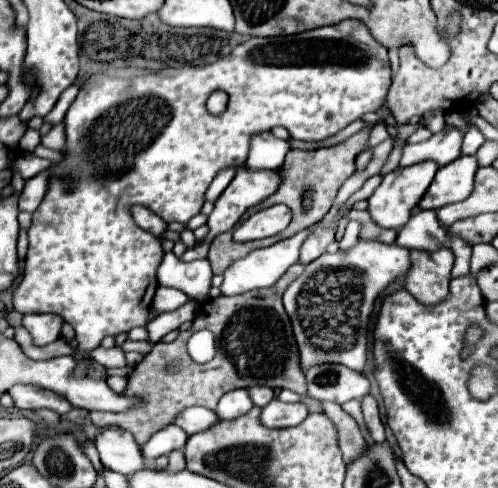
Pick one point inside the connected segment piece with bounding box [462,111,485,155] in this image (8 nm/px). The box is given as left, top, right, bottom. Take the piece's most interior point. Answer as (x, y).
(473, 138)

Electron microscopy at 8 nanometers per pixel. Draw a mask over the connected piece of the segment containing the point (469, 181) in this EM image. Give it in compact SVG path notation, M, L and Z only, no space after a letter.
M459 156L455 162L437 170L419 208L439 210L445 204L461 202L473 192L473 180L479 164L475 156Z

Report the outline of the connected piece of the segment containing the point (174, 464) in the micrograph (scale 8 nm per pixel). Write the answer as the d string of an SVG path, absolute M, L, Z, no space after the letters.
M181 450L169 454L169 464L167 464L165 470L169 470L169 472L181 472L181 470L185 470L185 458L183 458Z

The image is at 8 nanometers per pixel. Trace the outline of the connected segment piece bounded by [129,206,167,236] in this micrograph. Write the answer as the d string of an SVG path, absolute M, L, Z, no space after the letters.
M131 206L129 210L131 210L131 216L133 216L133 220L135 220L135 224L139 228L143 228L143 230L155 234L155 236L161 236L165 232L167 224L155 212L151 212L149 208L145 208L145 206Z

